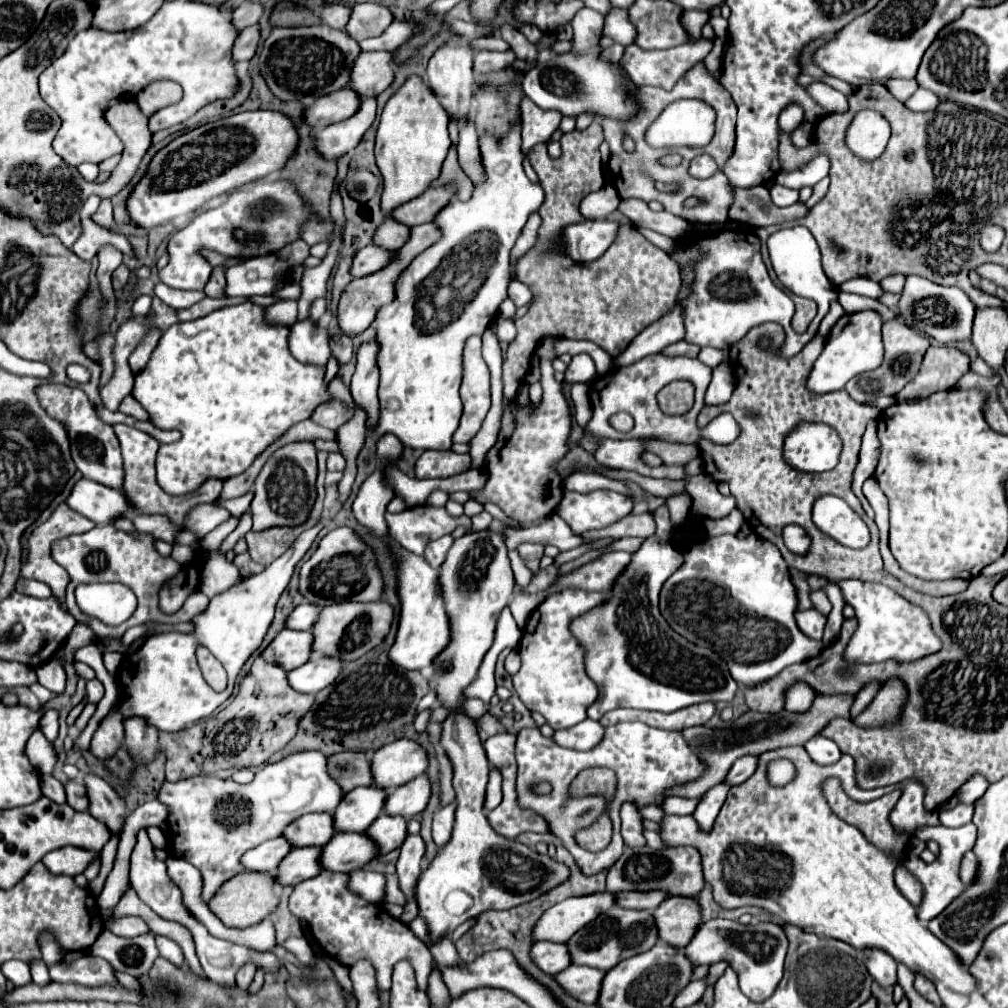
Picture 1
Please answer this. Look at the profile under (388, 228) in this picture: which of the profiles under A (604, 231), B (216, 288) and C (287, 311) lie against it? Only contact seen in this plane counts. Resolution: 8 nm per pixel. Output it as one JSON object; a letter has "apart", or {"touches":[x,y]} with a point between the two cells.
{"A":"apart","B":"apart","C":"apart"}

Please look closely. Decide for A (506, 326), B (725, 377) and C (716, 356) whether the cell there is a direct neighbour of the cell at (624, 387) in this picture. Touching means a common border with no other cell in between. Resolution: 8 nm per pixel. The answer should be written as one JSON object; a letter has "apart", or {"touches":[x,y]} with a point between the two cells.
{"A":"apart","B":{"touches":[708,386]},"C":{"touches":[703,363]}}

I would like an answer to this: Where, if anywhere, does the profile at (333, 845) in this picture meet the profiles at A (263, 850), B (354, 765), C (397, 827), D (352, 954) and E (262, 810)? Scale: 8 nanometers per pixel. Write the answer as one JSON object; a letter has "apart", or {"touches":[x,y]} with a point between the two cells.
{"A":"apart","B":"apart","C":{"touches":[373,842]},"D":{"touches":[335,872]},"E":"apart"}

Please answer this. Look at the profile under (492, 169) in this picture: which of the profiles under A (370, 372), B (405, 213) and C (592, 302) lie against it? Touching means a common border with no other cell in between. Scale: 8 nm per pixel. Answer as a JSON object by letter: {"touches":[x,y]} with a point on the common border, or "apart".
{"A":{"touches":[378,383]},"B":{"touches":[439,209]},"C":{"touches":[543,194]}}

